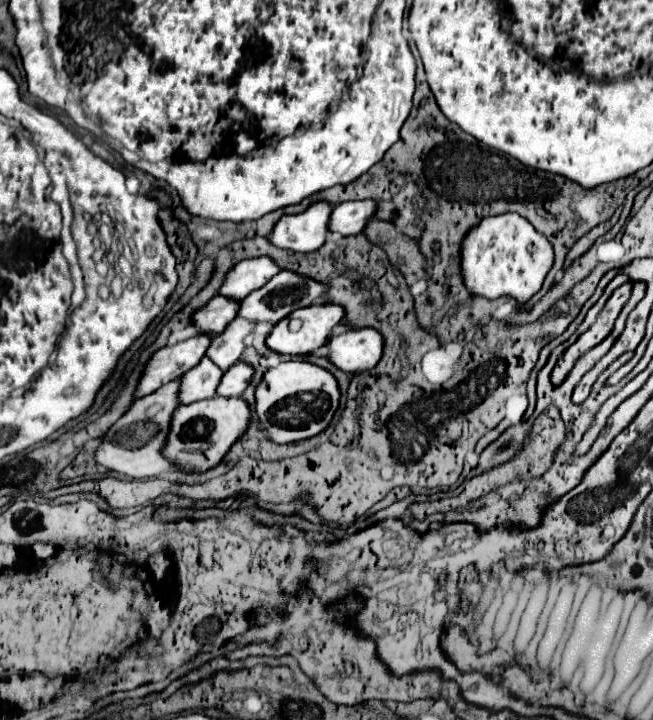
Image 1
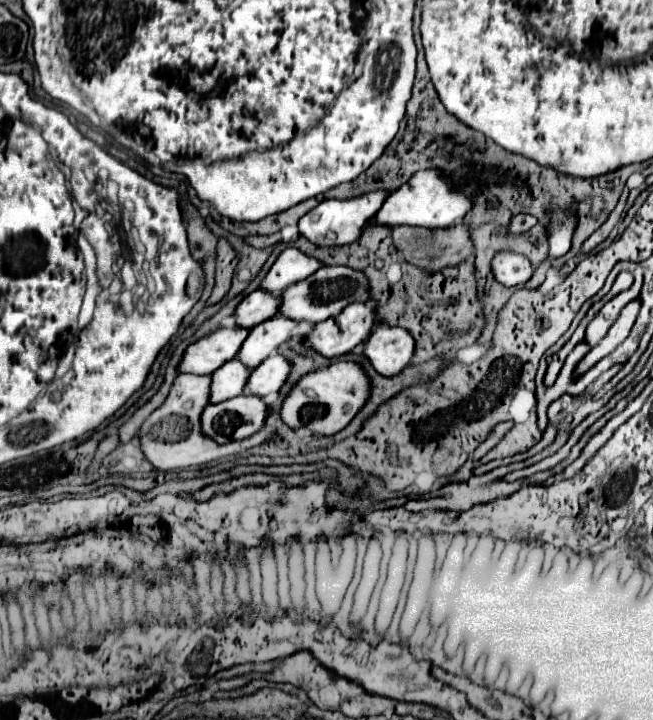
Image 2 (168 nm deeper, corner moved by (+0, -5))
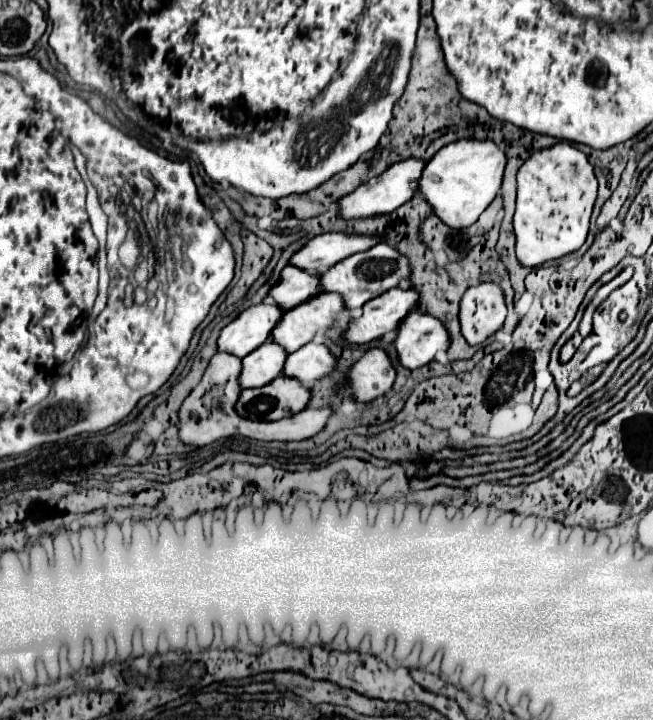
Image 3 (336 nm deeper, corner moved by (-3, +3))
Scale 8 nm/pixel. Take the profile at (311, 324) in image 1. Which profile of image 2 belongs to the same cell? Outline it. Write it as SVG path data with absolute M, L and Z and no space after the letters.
M353 303L341 315L317 323L305 345L319 351L323 357L341 357L369 339L369 333L379 323L379 313L373 305Z

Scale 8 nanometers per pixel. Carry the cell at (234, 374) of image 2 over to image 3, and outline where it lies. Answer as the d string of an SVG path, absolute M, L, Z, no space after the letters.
M270 341L262 343L258 349L254 349L242 359L242 369L238 377L240 387L242 389L260 387L278 377L282 373L284 357L286 353L280 349L280 345Z

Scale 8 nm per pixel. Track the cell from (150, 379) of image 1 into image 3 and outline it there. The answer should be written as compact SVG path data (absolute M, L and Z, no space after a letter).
M274 303L270 305L254 305L244 309L232 323L228 323L218 337L218 351L232 353L236 357L244 357L258 345L268 339L268 333L280 319L282 311L276 309Z

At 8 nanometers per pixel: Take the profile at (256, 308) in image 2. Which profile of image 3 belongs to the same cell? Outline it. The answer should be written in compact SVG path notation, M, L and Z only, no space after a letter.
M284 267L280 273L278 283L270 289L268 297L274 299L274 303L286 311L292 309L300 303L304 303L308 297L318 295L316 293L316 277L318 275L308 275L296 267Z

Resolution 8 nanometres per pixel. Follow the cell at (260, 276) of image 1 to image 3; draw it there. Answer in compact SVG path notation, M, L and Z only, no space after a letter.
M324 233L312 237L302 249L298 249L290 257L290 265L318 275L324 273L324 269L330 269L338 261L346 259L352 253L370 249L372 245L380 243L380 237L356 237L356 235L344 235L344 233Z

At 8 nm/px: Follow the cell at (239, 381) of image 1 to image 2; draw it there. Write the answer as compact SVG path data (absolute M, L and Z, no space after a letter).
M273 355L265 359L257 369L253 369L249 383L245 387L245 393L253 393L259 397L267 397L271 393L279 393L281 387L285 385L287 377L291 375L293 363L285 355Z

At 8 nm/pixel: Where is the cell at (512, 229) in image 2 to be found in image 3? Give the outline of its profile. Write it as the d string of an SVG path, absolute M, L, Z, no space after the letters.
M558 143L552 149L534 153L518 171L518 209L513 216L518 263L534 269L580 249L588 235L596 189L598 183L588 157L570 143Z

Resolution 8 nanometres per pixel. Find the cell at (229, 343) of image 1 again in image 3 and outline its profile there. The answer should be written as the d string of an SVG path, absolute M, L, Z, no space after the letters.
M336 293L310 297L280 317L276 327L270 331L270 341L280 345L286 353L292 353L308 343L318 331L326 331L326 327L334 321L334 315L340 311L342 305Z

